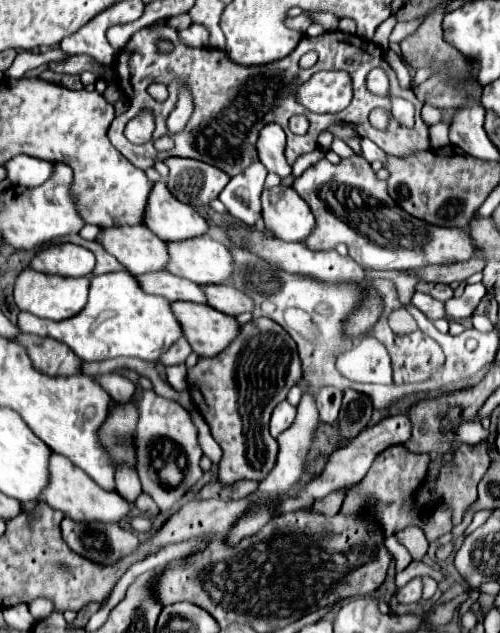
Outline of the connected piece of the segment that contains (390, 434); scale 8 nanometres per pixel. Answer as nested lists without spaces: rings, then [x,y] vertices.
[[[405,414],[389,416],[389,418],[381,420],[379,424],[365,428],[363,432],[359,432],[359,436],[357,436],[349,446],[339,448],[337,452],[331,454],[331,458],[329,458],[329,462],[327,462],[323,474],[317,476],[315,480],[311,480],[311,482],[299,492],[297,498],[287,498],[287,500],[283,500],[283,504],[281,504],[281,506],[283,506],[283,512],[291,512],[291,510],[299,510],[299,508],[309,508],[309,506],[313,504],[313,500],[317,500],[317,498],[325,498],[327,494],[331,494],[331,492],[335,492],[335,490],[353,488],[355,484],[359,484],[359,482],[365,478],[367,470],[371,468],[371,464],[373,464],[373,460],[375,460],[375,456],[377,456],[379,452],[383,452],[383,450],[387,450],[389,446],[395,446],[395,444],[405,444],[405,442],[409,440],[409,436],[411,436],[411,420],[409,420],[409,416],[405,416]]]

